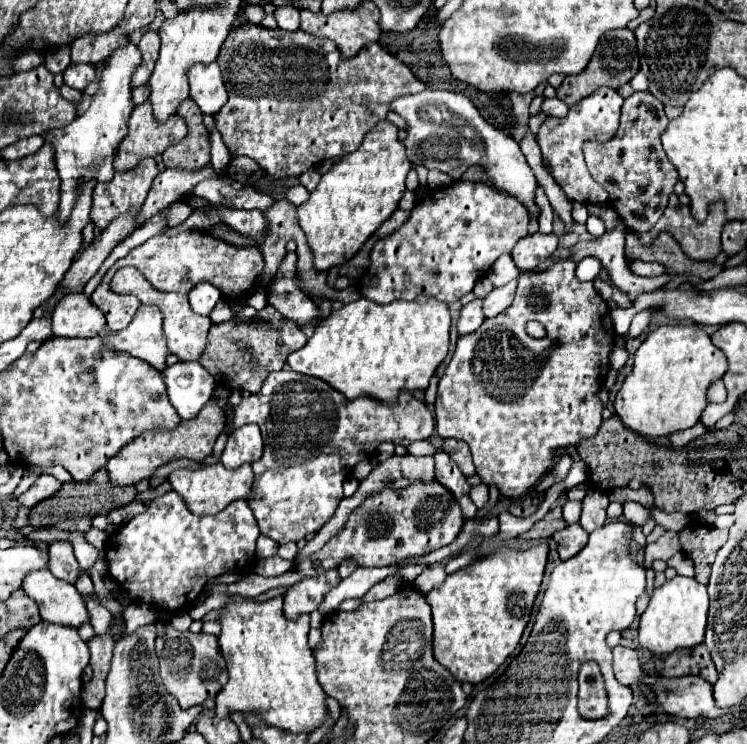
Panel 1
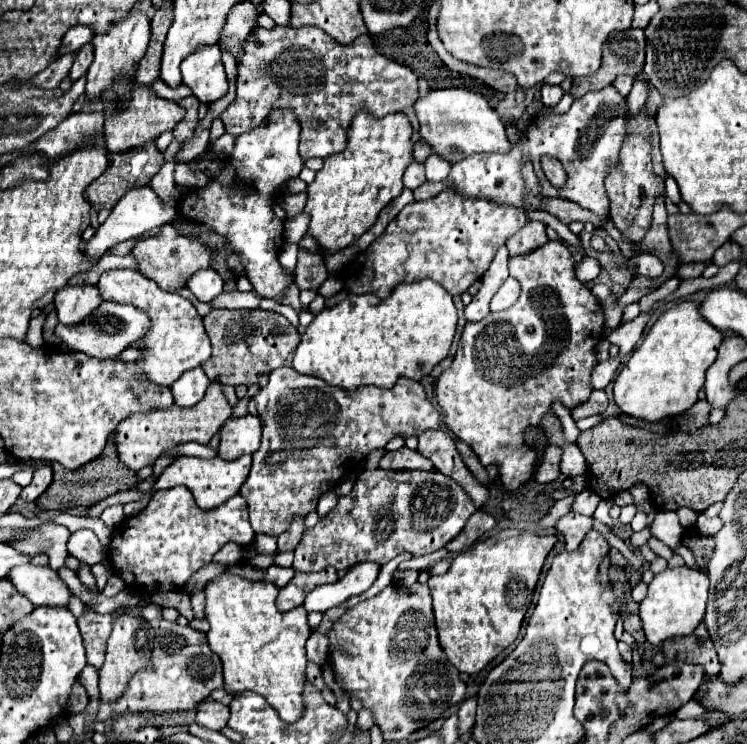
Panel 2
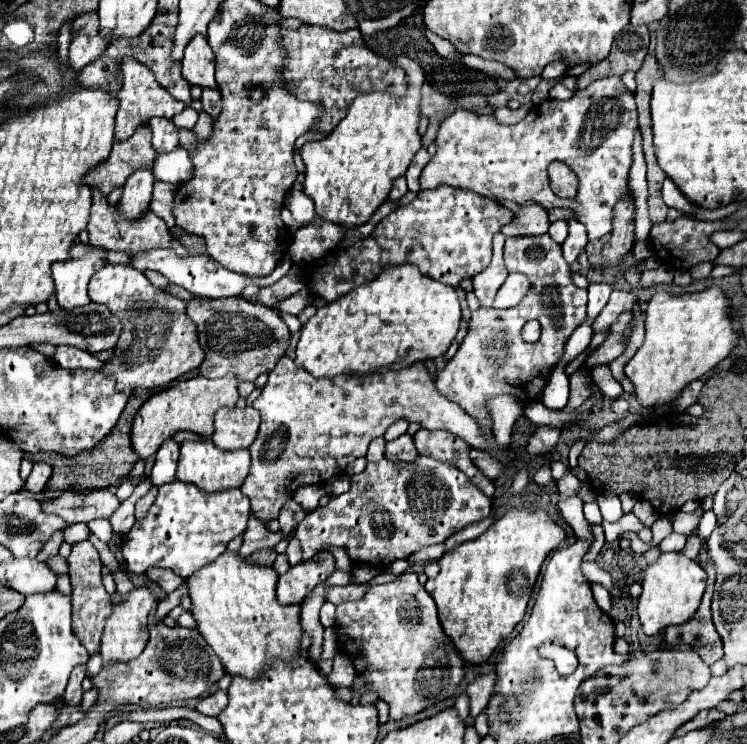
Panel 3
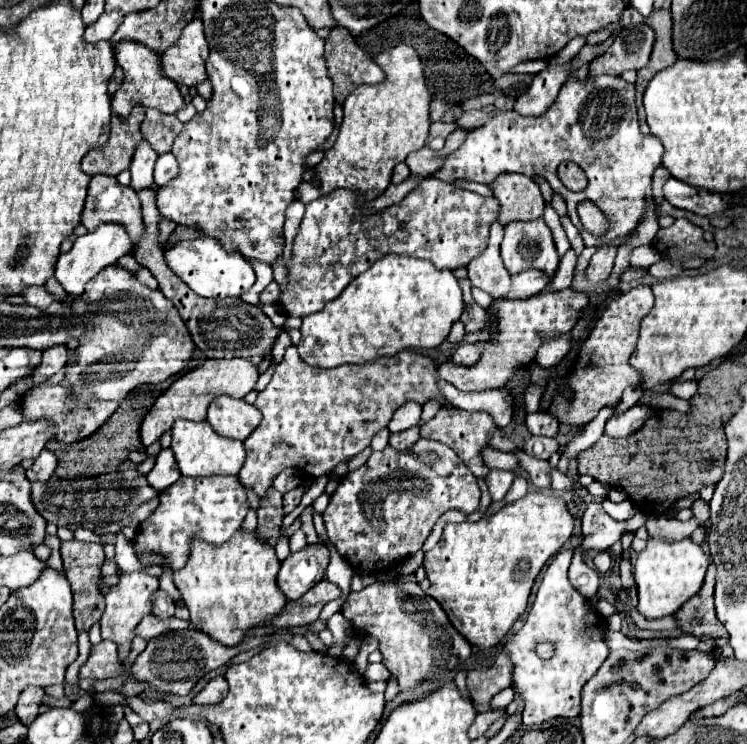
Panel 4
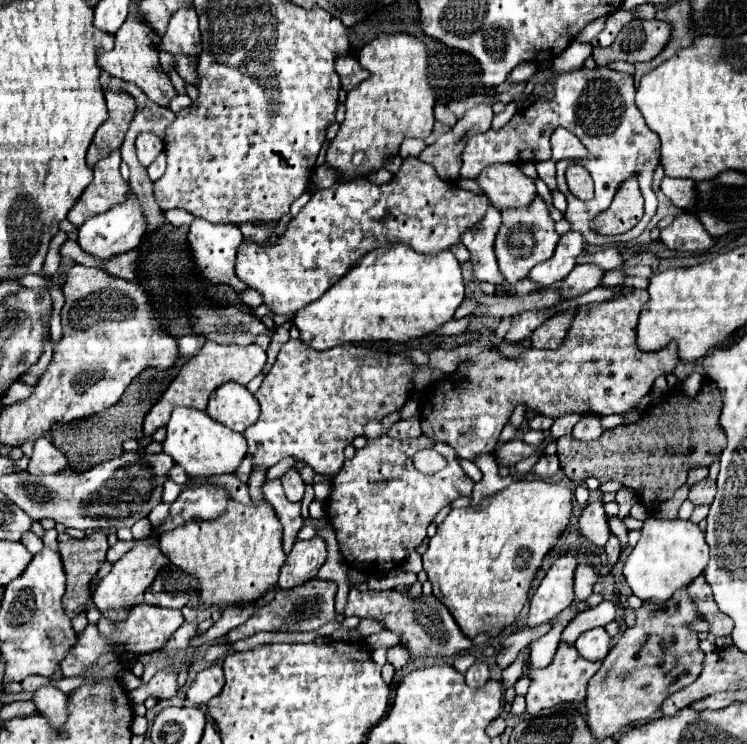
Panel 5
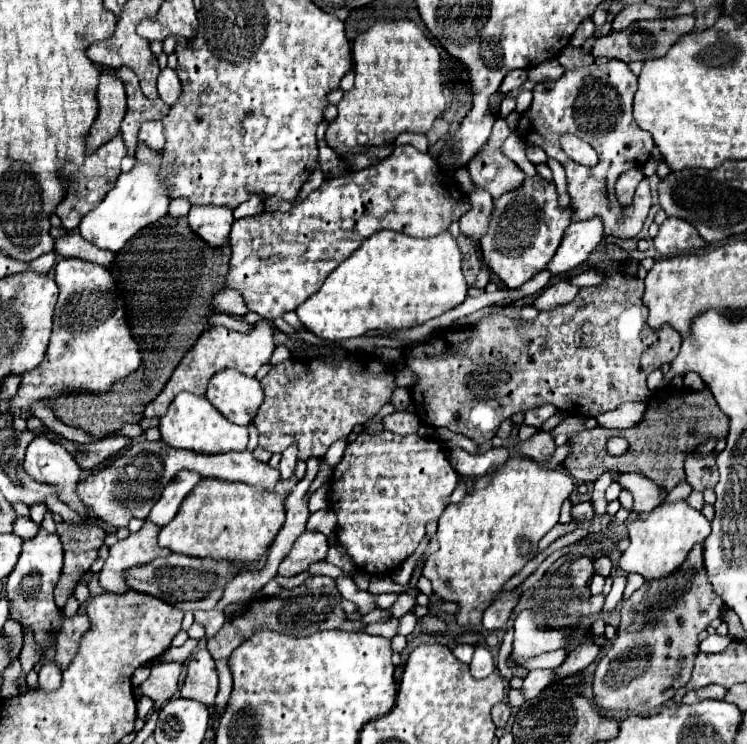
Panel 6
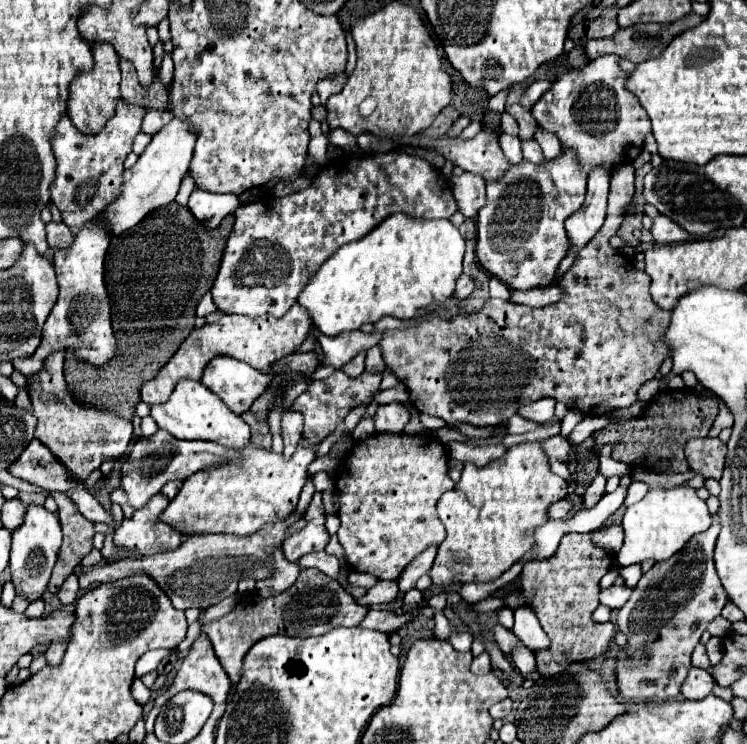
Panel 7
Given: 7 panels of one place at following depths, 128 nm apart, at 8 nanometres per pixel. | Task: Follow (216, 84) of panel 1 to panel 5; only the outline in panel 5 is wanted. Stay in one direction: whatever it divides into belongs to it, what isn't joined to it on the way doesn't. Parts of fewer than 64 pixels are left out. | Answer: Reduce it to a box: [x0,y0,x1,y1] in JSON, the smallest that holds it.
[158,8,200,56]

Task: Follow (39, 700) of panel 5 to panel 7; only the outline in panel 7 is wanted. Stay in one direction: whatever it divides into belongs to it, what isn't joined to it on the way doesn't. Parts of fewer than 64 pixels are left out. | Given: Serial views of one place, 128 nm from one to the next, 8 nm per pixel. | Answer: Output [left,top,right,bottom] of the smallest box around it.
[46,640,66,664]

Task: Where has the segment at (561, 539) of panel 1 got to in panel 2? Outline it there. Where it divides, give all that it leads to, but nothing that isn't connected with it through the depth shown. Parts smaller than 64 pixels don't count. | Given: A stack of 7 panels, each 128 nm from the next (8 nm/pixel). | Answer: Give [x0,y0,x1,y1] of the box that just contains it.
[556,512,592,550]

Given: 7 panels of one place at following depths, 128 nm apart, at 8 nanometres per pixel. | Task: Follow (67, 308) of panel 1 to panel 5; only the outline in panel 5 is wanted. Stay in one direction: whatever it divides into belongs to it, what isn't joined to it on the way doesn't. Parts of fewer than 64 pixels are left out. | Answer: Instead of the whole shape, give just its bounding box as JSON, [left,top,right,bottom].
[78,190,146,258]

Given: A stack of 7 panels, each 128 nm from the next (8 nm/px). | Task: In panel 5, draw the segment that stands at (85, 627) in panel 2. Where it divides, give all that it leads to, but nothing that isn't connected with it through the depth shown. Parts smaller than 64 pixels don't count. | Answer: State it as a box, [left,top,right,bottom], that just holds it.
[58,532,106,618]

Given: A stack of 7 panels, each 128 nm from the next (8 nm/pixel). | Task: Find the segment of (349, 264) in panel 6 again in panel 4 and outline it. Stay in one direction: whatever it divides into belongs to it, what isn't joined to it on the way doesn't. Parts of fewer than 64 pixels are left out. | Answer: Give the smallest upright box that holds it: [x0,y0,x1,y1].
[298,254,462,368]

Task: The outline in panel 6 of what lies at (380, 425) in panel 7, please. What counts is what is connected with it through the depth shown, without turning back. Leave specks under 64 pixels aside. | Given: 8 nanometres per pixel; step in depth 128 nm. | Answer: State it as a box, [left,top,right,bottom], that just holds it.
[382,412,420,434]

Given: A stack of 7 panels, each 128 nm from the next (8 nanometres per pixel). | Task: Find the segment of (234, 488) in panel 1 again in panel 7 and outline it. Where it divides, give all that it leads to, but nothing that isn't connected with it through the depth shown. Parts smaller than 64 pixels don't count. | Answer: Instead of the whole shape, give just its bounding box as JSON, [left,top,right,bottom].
[150,378,250,446]

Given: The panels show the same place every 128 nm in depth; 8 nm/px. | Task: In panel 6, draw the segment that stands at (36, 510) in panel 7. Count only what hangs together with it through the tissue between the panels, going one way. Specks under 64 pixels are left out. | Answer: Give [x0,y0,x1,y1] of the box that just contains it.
[6,526,62,652]

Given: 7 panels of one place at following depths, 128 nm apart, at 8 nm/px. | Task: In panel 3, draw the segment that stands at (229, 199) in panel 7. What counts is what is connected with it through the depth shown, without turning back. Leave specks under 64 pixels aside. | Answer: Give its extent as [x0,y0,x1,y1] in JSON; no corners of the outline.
[130,248,292,298]

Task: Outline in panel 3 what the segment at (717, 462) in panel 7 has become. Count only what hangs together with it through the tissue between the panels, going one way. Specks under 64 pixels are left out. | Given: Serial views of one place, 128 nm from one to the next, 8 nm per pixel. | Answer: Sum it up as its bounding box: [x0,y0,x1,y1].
[664,538,724,664]

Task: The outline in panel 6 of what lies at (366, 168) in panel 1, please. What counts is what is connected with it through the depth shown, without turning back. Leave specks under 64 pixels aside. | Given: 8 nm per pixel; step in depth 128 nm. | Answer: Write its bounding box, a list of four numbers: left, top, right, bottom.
[326,20,446,154]

